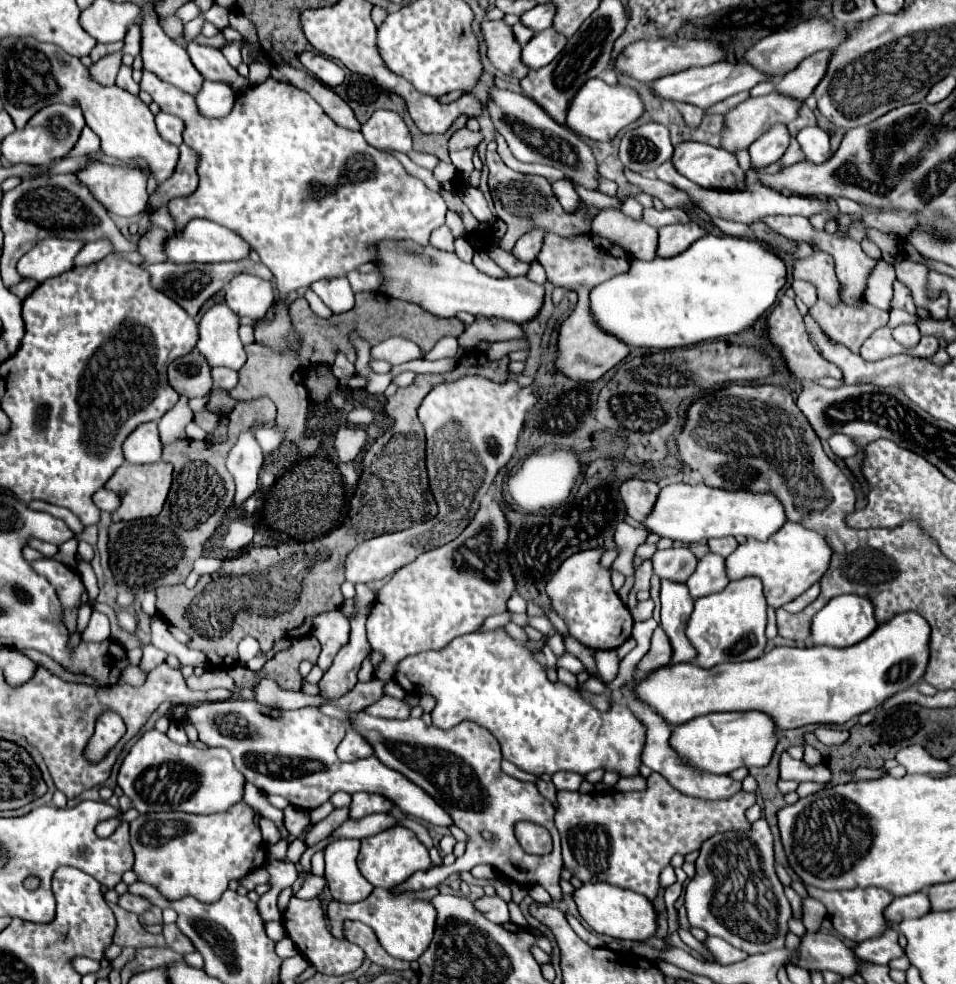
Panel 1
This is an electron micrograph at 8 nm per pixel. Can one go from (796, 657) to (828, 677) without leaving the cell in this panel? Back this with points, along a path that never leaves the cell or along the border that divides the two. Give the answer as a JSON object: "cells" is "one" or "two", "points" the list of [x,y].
{"cells":"one","points":[[812,666]]}

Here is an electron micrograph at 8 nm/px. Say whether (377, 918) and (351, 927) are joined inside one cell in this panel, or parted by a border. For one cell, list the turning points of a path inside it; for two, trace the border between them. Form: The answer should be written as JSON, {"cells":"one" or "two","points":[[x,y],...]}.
{"cells":"two","points":[[344,940],[345,922],[360,921],[372,927],[379,943],[381,943],[383,949],[391,957],[409,962]]}

